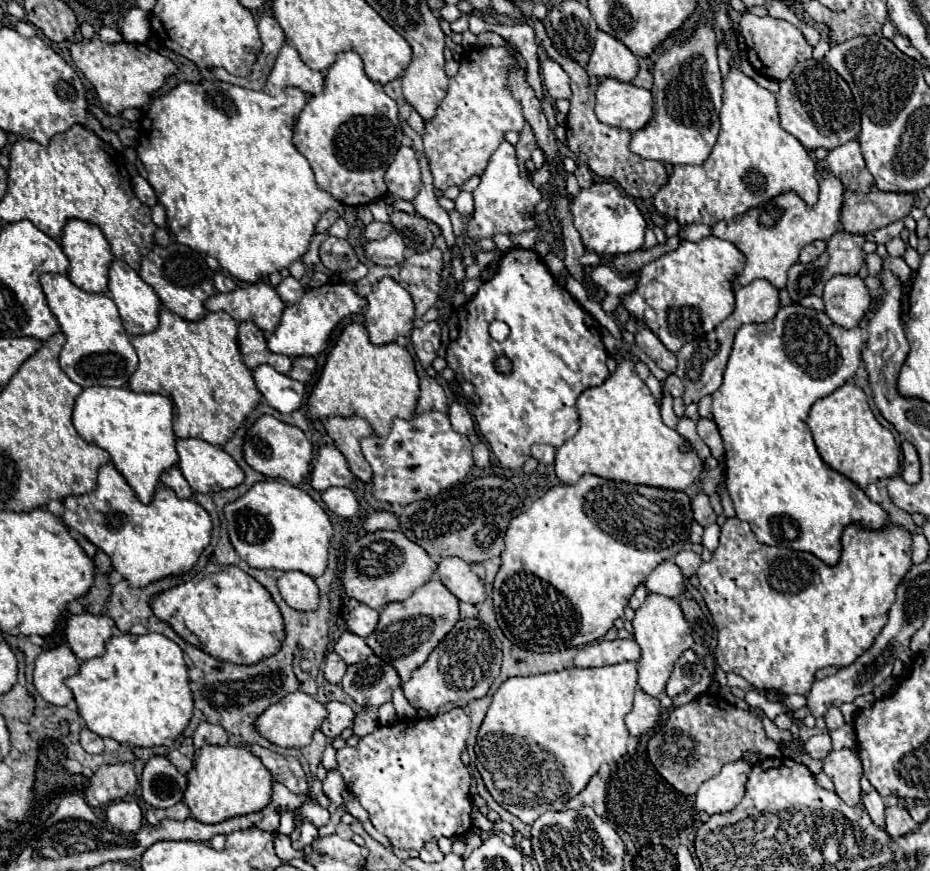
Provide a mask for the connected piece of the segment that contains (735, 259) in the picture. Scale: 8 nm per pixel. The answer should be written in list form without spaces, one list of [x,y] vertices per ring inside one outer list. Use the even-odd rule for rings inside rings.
[[[707,236],[701,242],[683,240],[673,252],[663,254],[661,258],[643,266],[639,284],[635,292],[623,298],[625,310],[645,320],[645,324],[659,336],[659,340],[671,350],[679,352],[683,344],[711,332],[717,324],[721,324],[735,308],[735,292],[733,282],[741,274],[745,266],[745,254],[731,244],[729,240],[721,240],[717,236]],[[651,282],[663,282],[665,288],[673,294],[673,300],[667,308],[655,310],[645,302],[645,286]]]

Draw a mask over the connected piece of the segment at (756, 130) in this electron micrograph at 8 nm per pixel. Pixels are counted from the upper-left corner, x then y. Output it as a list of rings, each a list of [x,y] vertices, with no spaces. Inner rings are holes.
[[[731,68],[729,74],[723,78],[723,106],[719,120],[721,130],[709,158],[699,166],[675,166],[673,174],[669,174],[667,178],[667,184],[655,194],[653,204],[659,212],[675,218],[679,226],[685,228],[695,222],[713,226],[719,220],[733,220],[749,208],[755,208],[787,190],[795,190],[807,204],[817,202],[819,188],[815,178],[815,160],[795,136],[791,136],[779,126],[779,110],[775,96],[769,90],[761,88],[753,78],[745,76],[739,68]]]

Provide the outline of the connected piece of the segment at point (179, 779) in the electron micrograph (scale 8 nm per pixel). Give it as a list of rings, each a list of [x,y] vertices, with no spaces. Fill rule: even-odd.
[[[153,756],[141,776],[141,796],[153,808],[169,808],[183,800],[187,776],[181,774],[165,756]]]

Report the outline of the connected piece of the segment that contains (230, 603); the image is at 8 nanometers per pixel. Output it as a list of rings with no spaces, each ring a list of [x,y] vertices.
[[[207,564],[191,582],[157,594],[151,600],[155,616],[203,652],[231,664],[257,664],[279,652],[285,626],[279,606],[265,586],[237,566]]]

